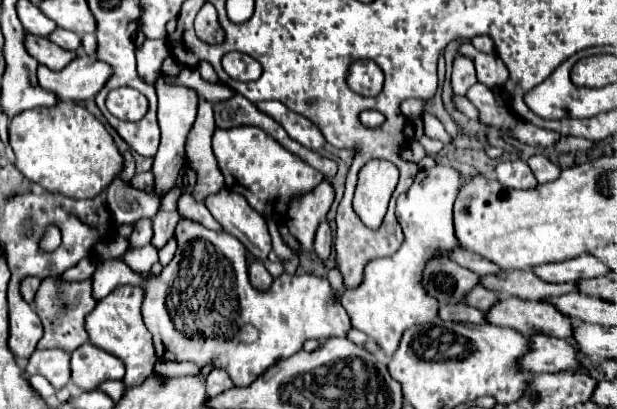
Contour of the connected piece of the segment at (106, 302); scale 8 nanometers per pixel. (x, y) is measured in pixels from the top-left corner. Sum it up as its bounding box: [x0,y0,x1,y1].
[86,286,156,386]

